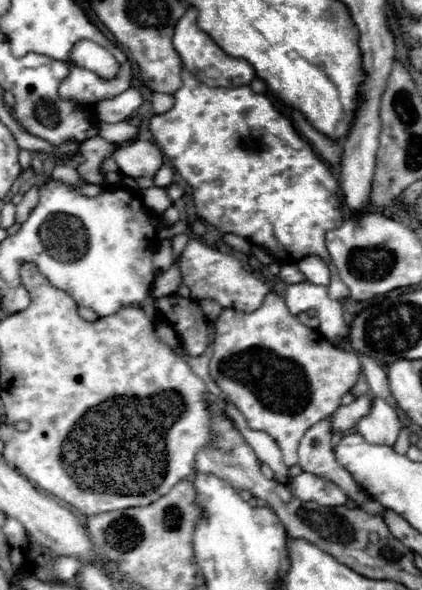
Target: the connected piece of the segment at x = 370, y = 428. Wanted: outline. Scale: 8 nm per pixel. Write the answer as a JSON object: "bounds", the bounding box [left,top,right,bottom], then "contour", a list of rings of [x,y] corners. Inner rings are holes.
{"bounds":[357,399,401,447],"contour":[[[375,399],[371,413],[357,423],[357,431],[369,443],[393,447],[401,431],[401,421],[389,403],[385,403],[383,399]]]}

